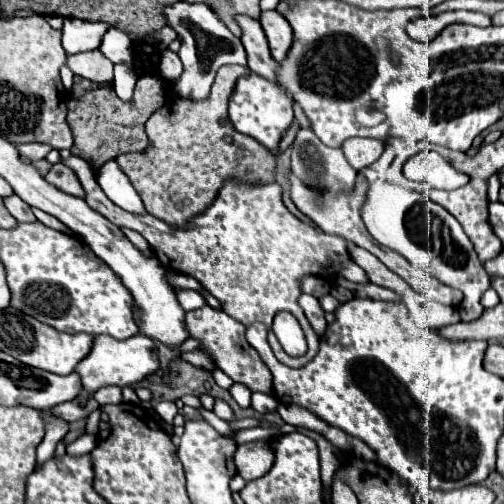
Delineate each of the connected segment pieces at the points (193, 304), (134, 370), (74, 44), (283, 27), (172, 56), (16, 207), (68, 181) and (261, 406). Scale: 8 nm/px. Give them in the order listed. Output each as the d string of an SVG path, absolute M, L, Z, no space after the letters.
M194 289L180 291L176 297L178 297L178 301L180 301L180 305L182 305L182 309L184 309L184 311L200 309L200 307L204 307L204 305L206 305L206 299L204 299L198 291L194 291Z
M96 335L92 341L92 353L88 353L88 357L80 361L80 365L76 365L74 371L80 373L84 389L88 393L94 393L106 385L118 385L118 387L134 385L142 381L144 377L148 377L150 373L156 373L158 369L160 369L158 349L150 337L134 335L134 337L118 341L108 335Z
M64 19L62 47L66 53L92 51L100 45L106 29L108 29L108 25L104 25L104 23L90 23L90 21L82 21L82 19Z
M274 9L274 11L262 11L260 23L268 37L272 57L276 61L284 61L284 57L292 45L292 27L288 25L288 19L284 19L284 15L280 15Z
M168 48L161 52L161 62L159 62L161 76L166 80L178 78L183 72L183 65L176 53L172 53Z
M16 193L10 195L10 197L6 197L4 205L12 213L12 217L16 217L18 221L36 221L36 217L32 213L32 207L26 201L22 201Z
M64 163L52 165L52 169L46 175L46 181L52 183L54 187L58 187L60 191L68 193L68 195L84 197L84 189L82 189L80 181L76 179L76 173L72 173L72 169L68 169Z
M252 393L252 405L258 413L268 413L268 411L276 411L278 409L278 401L272 395L264 395L264 393Z

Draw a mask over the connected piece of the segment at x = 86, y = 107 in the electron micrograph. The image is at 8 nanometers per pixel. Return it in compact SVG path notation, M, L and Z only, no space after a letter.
M140 77L136 83L134 103L122 103L112 89L92 89L84 93L80 99L68 101L68 123L74 135L74 147L70 149L72 155L78 155L92 163L94 171L100 173L100 165L104 161L116 159L120 153L144 153L150 145L148 135L144 131L144 123L148 117L160 109L166 101L166 81L158 77Z

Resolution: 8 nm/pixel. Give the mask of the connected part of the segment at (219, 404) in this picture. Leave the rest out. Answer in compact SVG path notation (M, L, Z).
M219 398L215 399L213 412L224 421L230 422L234 420L234 414L230 406Z

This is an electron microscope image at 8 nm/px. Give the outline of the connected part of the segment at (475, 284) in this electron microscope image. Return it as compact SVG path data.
M374 181L370 185L362 213L370 235L380 245L396 249L396 253L406 257L410 265L424 269L432 277L464 293L464 299L458 307L462 321L474 321L482 317L484 307L480 299L482 293L490 287L490 279L456 217L452 217L444 207L432 203L424 193L408 191L386 181Z

